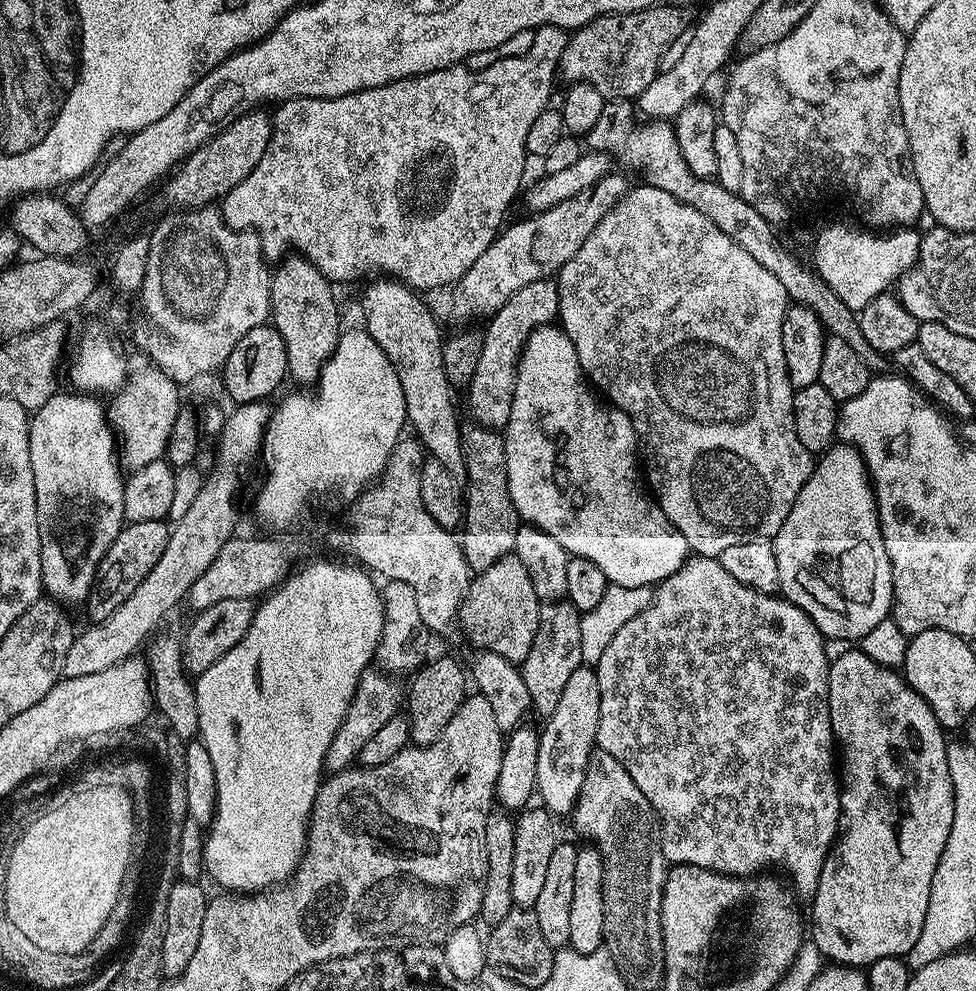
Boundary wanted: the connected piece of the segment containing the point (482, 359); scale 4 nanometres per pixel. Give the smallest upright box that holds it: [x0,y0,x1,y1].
[466,278,559,430]

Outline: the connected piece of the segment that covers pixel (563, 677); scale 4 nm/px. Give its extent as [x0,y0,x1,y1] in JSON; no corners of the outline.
[522,598,581,718]

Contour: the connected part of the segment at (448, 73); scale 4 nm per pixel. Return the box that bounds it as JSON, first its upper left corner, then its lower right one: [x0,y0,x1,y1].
[218,24,569,290]

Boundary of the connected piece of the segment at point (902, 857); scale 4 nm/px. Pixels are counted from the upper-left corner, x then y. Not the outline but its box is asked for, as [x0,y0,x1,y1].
[810,651,954,969]

